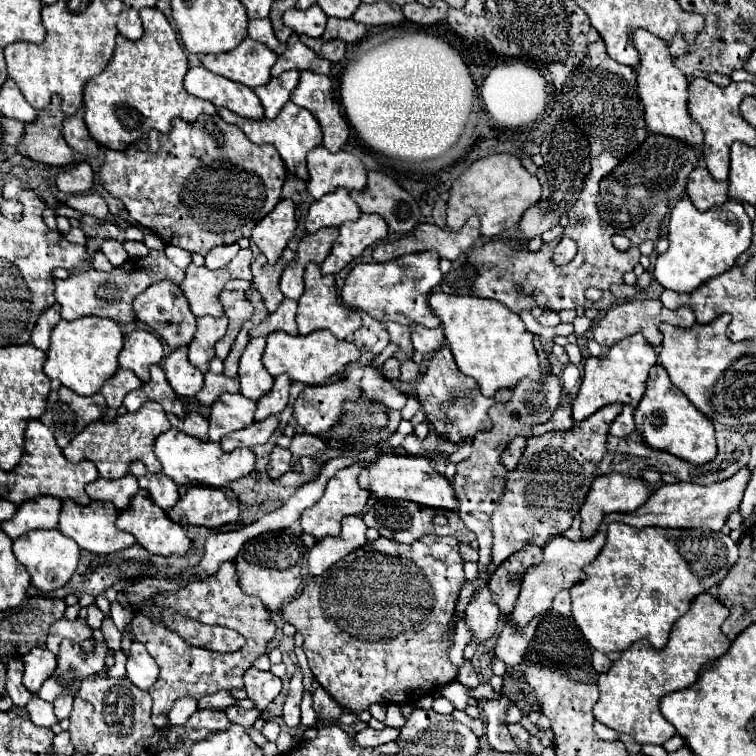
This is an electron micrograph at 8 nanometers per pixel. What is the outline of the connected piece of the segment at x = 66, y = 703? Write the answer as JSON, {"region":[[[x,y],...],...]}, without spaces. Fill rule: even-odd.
{"region":[[[70,695],[58,697],[56,703],[54,703],[54,713],[56,713],[58,721],[68,719],[68,717],[70,717],[70,711],[72,711],[72,697],[70,697]]]}

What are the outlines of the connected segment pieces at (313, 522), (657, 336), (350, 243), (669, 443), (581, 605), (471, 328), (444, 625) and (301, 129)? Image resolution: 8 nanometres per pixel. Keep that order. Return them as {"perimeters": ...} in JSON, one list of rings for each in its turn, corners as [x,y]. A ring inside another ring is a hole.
{"perimeters":[[[[360,461],[360,463],[354,463],[352,467],[340,469],[340,471],[328,481],[322,499],[320,499],[314,507],[306,509],[306,511],[302,513],[302,517],[300,517],[300,523],[302,523],[302,531],[304,531],[304,533],[314,535],[316,539],[324,539],[324,537],[328,537],[328,535],[334,537],[334,535],[340,533],[340,521],[342,521],[342,517],[346,517],[346,515],[360,515],[360,513],[366,509],[368,499],[370,499],[370,493],[358,487],[358,473],[360,473],[360,467],[364,467],[364,465],[368,465],[368,463],[370,463],[370,461]]],[[[636,299],[636,301],[626,301],[626,303],[620,303],[620,305],[614,305],[612,309],[608,309],[608,313],[598,321],[598,325],[594,327],[592,331],[592,337],[600,343],[600,345],[616,345],[618,341],[622,341],[624,337],[632,335],[632,333],[642,333],[644,339],[652,345],[652,347],[660,347],[662,345],[662,333],[658,329],[658,325],[666,321],[666,323],[672,323],[672,325],[678,325],[678,327],[692,327],[696,323],[694,319],[694,313],[690,307],[680,307],[676,311],[670,311],[662,305],[662,301],[658,299]]],[[[362,213],[358,221],[340,225],[340,235],[334,241],[330,255],[320,265],[322,273],[334,275],[342,271],[352,259],[360,257],[368,245],[378,243],[386,237],[388,237],[388,225],[384,225],[384,219],[376,215]]],[[[654,365],[648,375],[646,393],[634,413],[636,431],[642,435],[646,445],[672,453],[688,463],[704,465],[716,457],[716,437],[710,419],[700,413],[680,389],[670,383],[670,377],[662,365]]],[[[610,523],[606,545],[594,559],[584,567],[586,579],[576,583],[572,593],[572,617],[588,643],[602,651],[624,651],[634,641],[648,639],[656,649],[664,647],[672,625],[688,611],[690,601],[718,585],[732,565],[738,561],[738,545],[726,533],[712,533],[708,529],[636,529],[626,523]]],[[[434,291],[428,303],[444,325],[444,335],[458,369],[466,377],[472,377],[486,397],[492,397],[502,387],[512,389],[522,379],[542,379],[538,353],[532,343],[534,335],[526,329],[518,313],[498,301],[488,301],[476,295],[446,295],[442,291]]],[[[432,534],[412,545],[380,537],[332,565],[320,577],[312,577],[302,595],[282,607],[282,617],[304,637],[304,653],[314,677],[344,709],[362,713],[372,703],[410,705],[456,679],[458,667],[448,659],[454,633],[448,633],[448,629],[452,629],[460,585],[466,581],[458,545],[456,537]]],[[[286,103],[284,109],[280,111],[280,115],[278,115],[276,119],[272,119],[272,121],[270,121],[270,119],[258,119],[258,121],[244,119],[244,117],[240,117],[240,115],[236,115],[236,113],[232,113],[232,111],[228,111],[226,107],[220,107],[220,109],[218,109],[218,115],[220,115],[226,123],[232,123],[232,125],[240,127],[252,143],[258,143],[258,145],[270,143],[270,145],[274,145],[274,147],[278,149],[278,153],[280,153],[280,157],[282,157],[286,169],[288,169],[290,173],[294,173],[296,177],[304,179],[304,181],[308,179],[306,155],[308,155],[314,147],[322,145],[322,129],[320,129],[320,123],[316,121],[316,117],[314,117],[310,111],[306,111],[306,109],[302,109],[302,107],[294,105],[294,103]]]]}

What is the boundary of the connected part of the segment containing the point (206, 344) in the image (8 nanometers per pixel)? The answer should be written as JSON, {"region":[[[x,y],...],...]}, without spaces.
{"region":[[[200,317],[198,319],[198,331],[190,343],[190,351],[188,351],[188,359],[194,367],[198,367],[202,373],[208,371],[210,361],[214,359],[214,345],[220,337],[224,337],[228,327],[228,317]]]}

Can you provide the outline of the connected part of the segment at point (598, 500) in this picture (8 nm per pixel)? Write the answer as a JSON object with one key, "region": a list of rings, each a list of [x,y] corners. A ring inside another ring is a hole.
{"region":[[[622,473],[598,475],[578,513],[582,539],[590,539],[598,531],[604,515],[610,511],[638,509],[650,497],[650,493],[652,489],[648,489],[642,479]]]}

